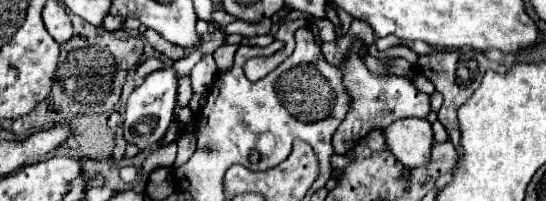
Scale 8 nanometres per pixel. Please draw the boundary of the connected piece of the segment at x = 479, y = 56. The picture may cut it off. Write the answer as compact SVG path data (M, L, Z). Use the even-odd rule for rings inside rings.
M455 49L455 51L433 51L431 55L419 55L415 67L435 85L435 91L443 95L443 105L437 113L439 121L445 125L449 139L455 147L459 147L459 125L457 125L457 109L471 97L471 93L479 87L483 73L487 69L493 69L497 73L505 73L505 67L497 61L489 61L481 51L471 51L471 49Z

